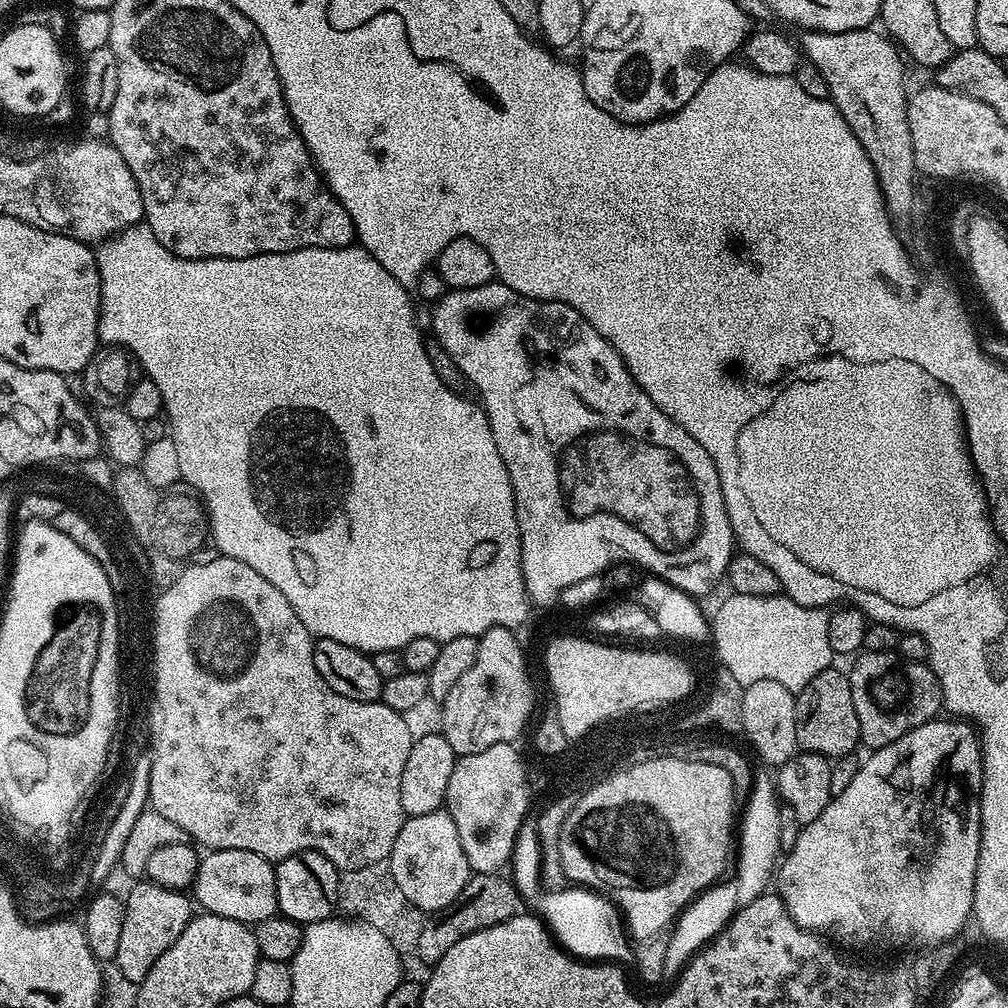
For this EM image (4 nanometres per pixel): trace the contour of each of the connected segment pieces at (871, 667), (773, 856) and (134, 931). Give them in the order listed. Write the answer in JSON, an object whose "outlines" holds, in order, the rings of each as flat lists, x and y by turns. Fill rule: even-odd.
{"outlines":[[[865,651,852,662,852,672,847,677,850,694,854,694,854,710,858,710,860,743,865,749,890,746,890,742,907,736,910,730,937,719,936,711,942,708,940,684,927,663,906,661,895,651]],[[764,766,757,767,753,771,752,790,749,792,741,817,741,831,738,840,738,857,736,868,737,893,735,895,737,907,749,905,754,898,763,895,769,888,768,882,774,876,777,862,780,858,780,800,775,788,775,783,769,769]],[[151,882,137,884,133,892,124,900,122,935,118,937,118,954,114,961,115,968,130,982,137,986,150,974,154,962,170,950,170,946,186,930,194,915,194,904,183,891,175,888,163,888]]]}

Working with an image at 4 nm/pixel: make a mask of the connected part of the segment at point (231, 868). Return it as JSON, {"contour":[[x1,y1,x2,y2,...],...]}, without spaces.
{"contour":[[218,848,209,851,207,855,200,861,194,885,195,903,199,907,201,904,205,913,249,926,277,915,276,869,273,861,258,854,250,854,250,850]]}

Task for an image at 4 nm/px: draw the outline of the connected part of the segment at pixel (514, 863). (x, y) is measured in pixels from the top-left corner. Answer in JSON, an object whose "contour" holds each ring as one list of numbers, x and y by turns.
{"contour":[[537,815,524,817,516,835,515,849,510,861,510,876,521,901,530,904,549,926,555,939,575,957,584,960,627,962,633,959,633,947,628,939,621,915,615,905,603,895,585,888,567,888,546,892,540,883,540,843,537,834]]}

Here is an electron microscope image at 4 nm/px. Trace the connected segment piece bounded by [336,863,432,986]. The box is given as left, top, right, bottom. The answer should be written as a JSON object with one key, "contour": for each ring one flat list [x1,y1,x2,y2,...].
{"contour":[[371,864,358,870,350,870,340,877,340,889,336,895,339,911,345,917,365,920,370,926,382,930,392,939,396,952,402,957,402,972,407,979,418,985,424,985,432,973,430,965,422,962,416,952,416,943,420,929,417,921,404,920,404,915,410,912,410,905,405,900,402,890,398,890,398,882,394,882,392,871,383,864]]}

